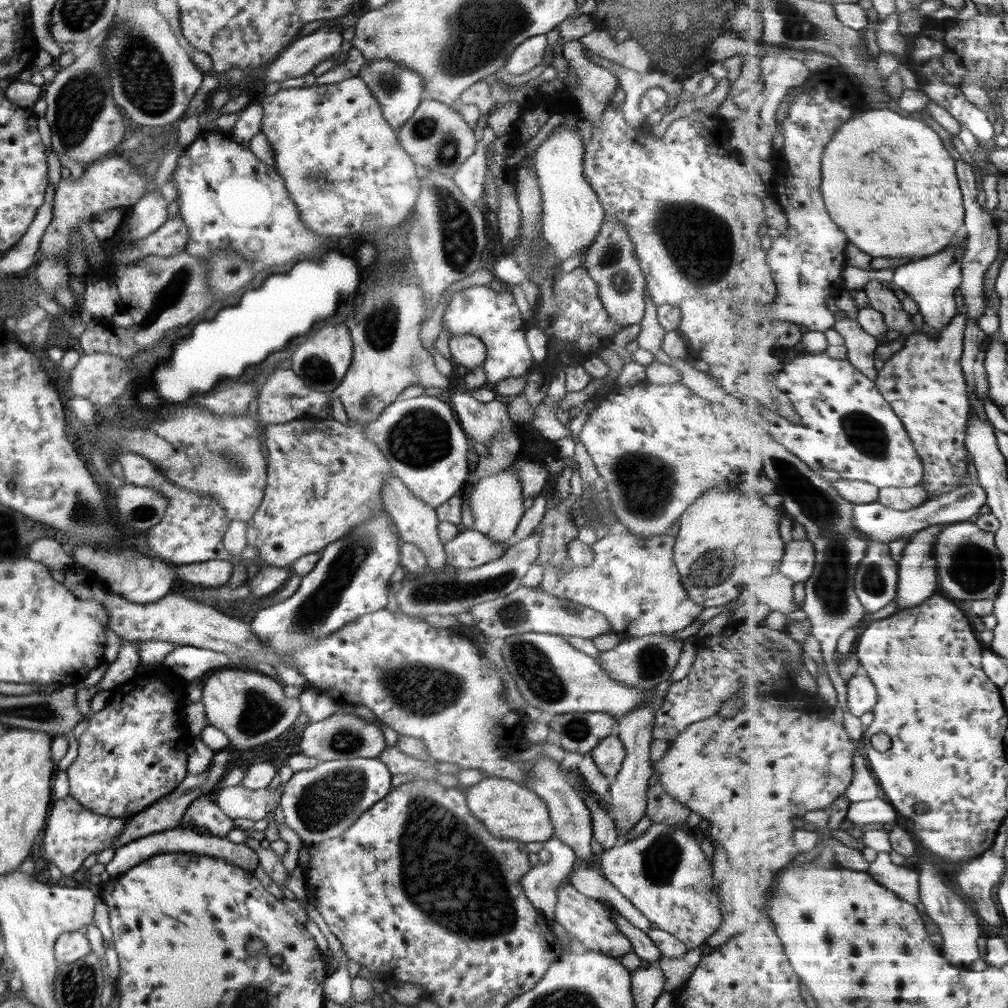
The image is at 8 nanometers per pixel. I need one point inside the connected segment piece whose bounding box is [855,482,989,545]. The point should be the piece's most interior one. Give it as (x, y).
(885, 524)

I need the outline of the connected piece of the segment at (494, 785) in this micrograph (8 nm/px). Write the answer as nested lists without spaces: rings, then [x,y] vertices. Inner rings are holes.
[[[498,777],[485,778],[469,786],[465,797],[472,815],[496,838],[511,838],[529,843],[546,842],[553,837],[554,829],[547,804],[522,784]]]

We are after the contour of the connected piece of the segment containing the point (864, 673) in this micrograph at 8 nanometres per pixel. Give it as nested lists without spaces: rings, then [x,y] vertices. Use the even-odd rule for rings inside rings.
[[[861,666],[848,682],[849,709],[856,716],[873,712],[879,701],[879,690],[869,672]]]

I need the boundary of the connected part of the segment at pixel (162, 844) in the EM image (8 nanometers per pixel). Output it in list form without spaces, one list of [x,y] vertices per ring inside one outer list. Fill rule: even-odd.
[[[178,825],[178,827],[174,829],[153,832],[146,836],[131,840],[127,845],[116,848],[113,852],[112,860],[105,865],[105,870],[110,877],[115,878],[118,875],[124,874],[129,868],[136,866],[139,862],[142,862],[147,858],[156,856],[160,853],[168,853],[172,851],[195,852],[199,855],[208,855],[212,858],[219,858],[251,873],[253,873],[255,868],[259,866],[258,853],[244,845],[244,843],[236,844],[226,838],[210,835],[206,832],[198,832],[197,830]]]

